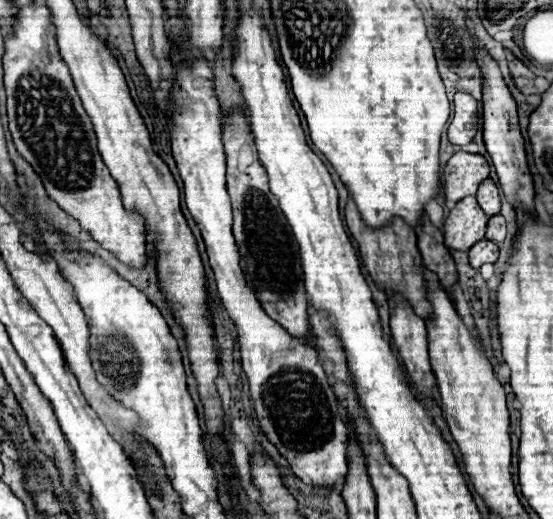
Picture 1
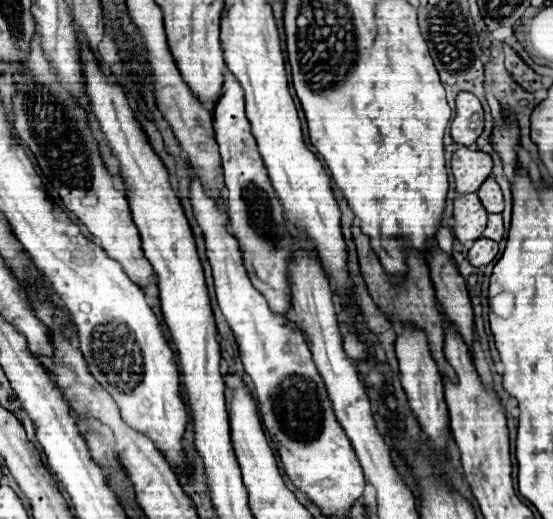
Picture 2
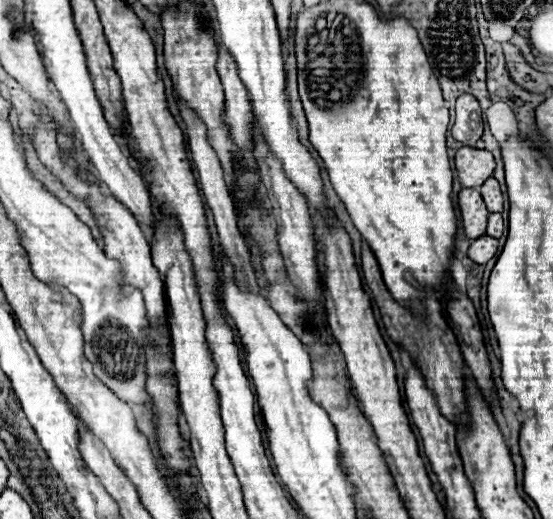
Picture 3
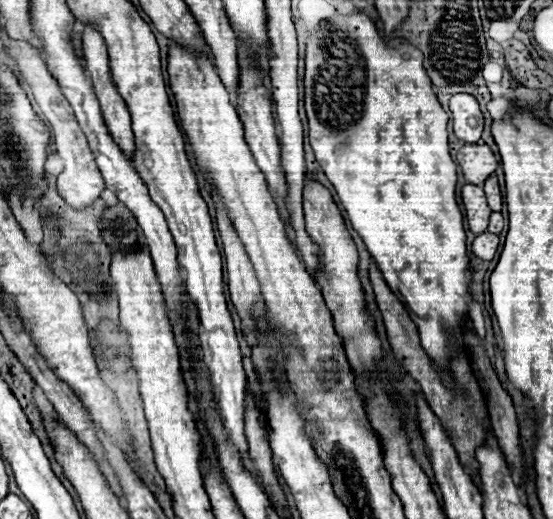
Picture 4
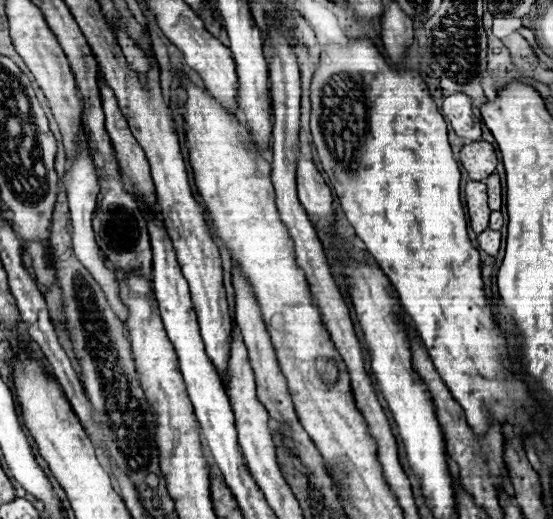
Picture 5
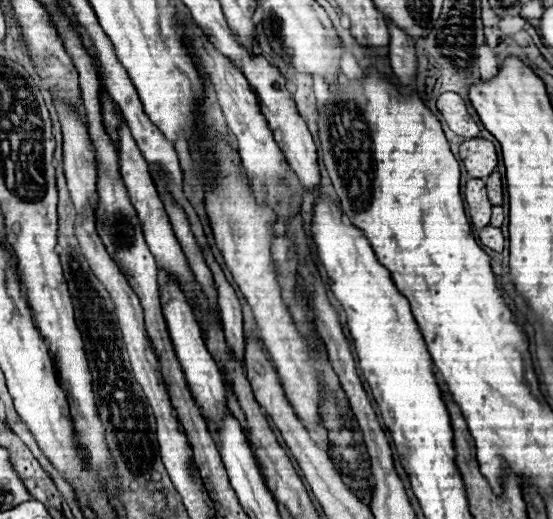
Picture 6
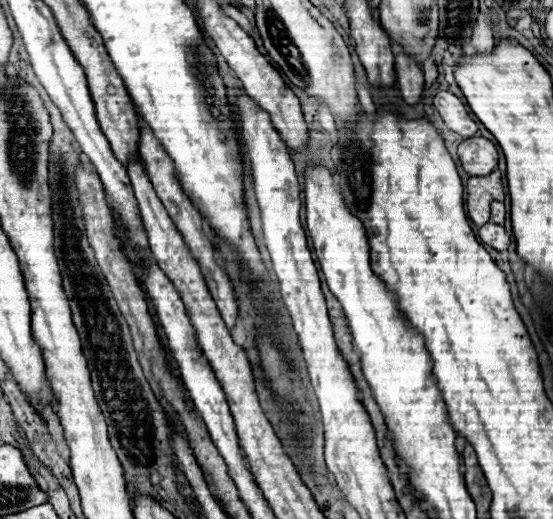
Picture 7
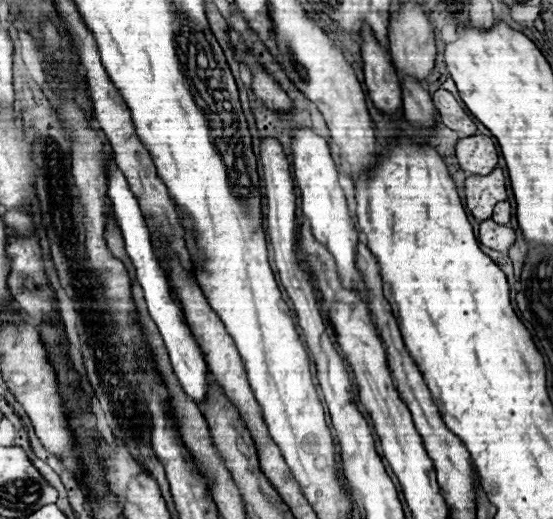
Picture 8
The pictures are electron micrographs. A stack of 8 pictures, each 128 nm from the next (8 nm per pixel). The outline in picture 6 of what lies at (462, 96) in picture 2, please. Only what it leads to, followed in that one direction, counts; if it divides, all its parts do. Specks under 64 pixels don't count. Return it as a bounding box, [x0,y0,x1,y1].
[436,92,480,138]

